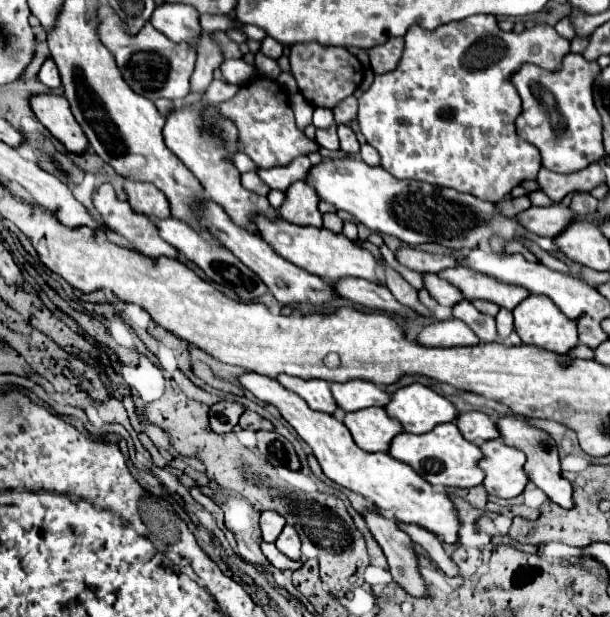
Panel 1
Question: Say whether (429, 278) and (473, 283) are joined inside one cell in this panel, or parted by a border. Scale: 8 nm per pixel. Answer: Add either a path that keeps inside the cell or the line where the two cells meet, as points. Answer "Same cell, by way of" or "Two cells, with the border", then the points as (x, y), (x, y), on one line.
Two cells, with the border (437, 274), (442, 280), (448, 281), (452, 283), (452, 286), (460, 289), (464, 299)

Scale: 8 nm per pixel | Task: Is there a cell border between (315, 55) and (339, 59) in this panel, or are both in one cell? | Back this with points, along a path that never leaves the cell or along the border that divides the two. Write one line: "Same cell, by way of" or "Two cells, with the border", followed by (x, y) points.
Same cell, by way of (320, 66)

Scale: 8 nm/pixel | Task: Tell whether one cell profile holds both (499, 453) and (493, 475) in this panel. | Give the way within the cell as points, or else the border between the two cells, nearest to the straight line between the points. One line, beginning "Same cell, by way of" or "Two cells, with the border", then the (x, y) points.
Same cell, by way of (497, 464)

